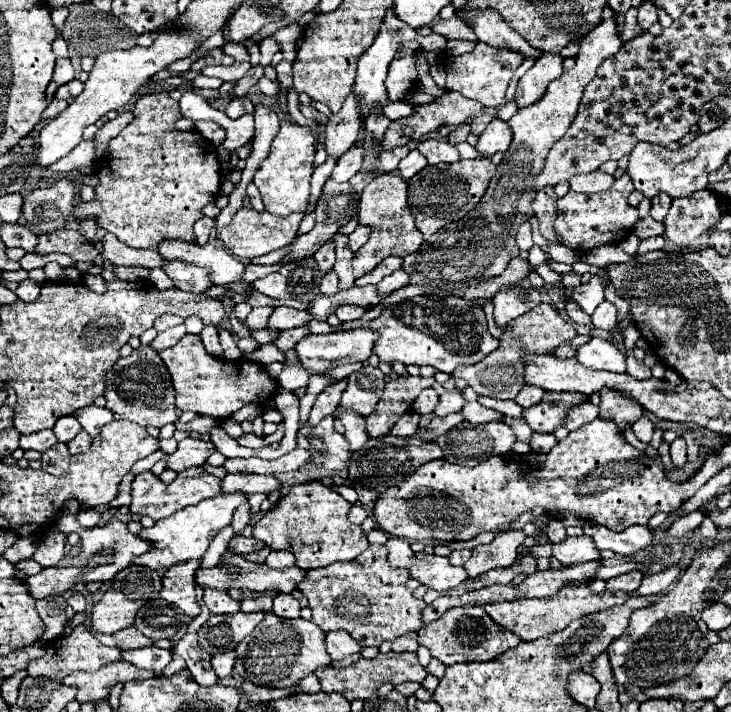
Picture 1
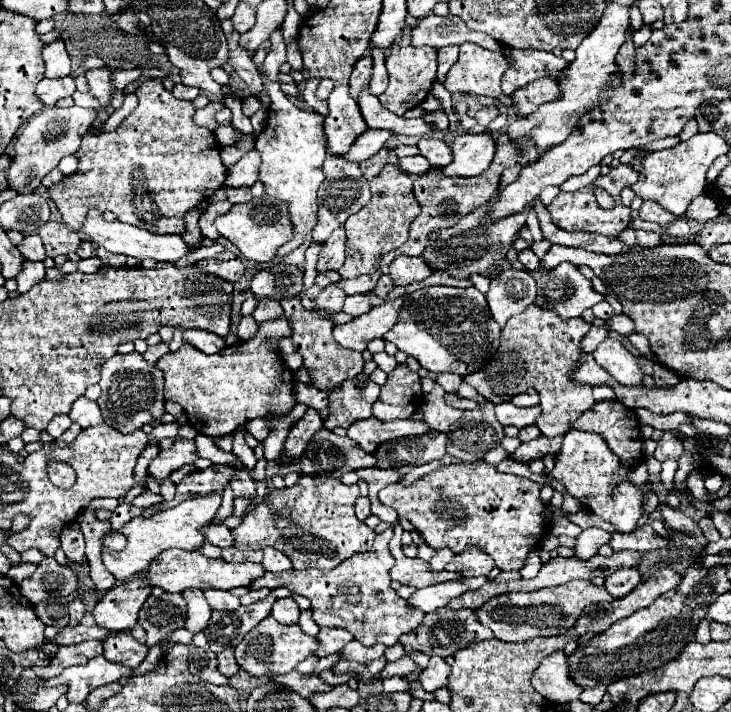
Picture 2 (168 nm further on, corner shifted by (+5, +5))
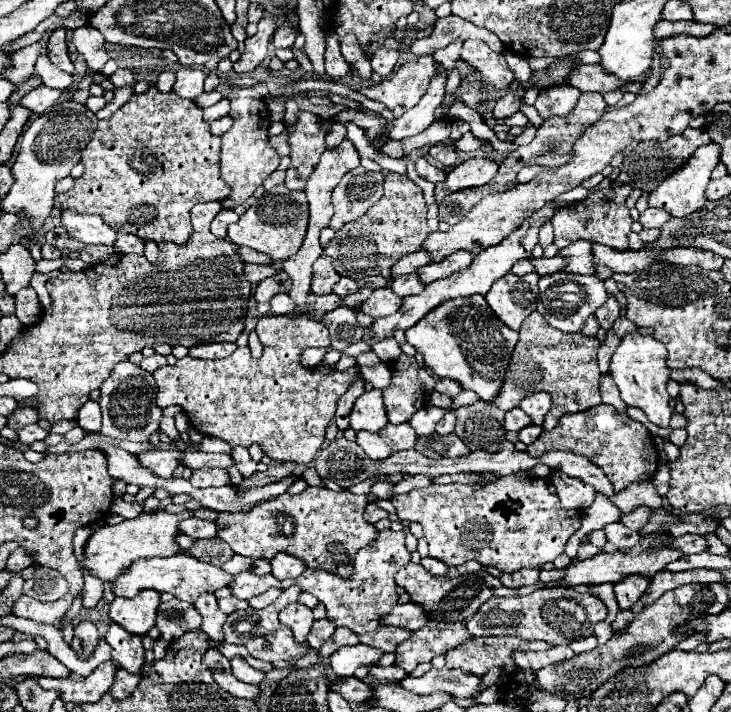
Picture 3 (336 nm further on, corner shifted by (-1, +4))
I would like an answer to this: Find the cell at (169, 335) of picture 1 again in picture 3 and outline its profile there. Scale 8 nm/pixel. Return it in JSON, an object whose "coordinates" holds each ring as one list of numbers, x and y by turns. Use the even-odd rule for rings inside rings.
{"coordinates":[[153,354,153,356,149,356,149,358,145,358,143,362,141,362,141,368,145,368,147,372,155,372,157,368,161,368,161,366,165,366,167,364,167,358,165,356,161,356,161,354]]}

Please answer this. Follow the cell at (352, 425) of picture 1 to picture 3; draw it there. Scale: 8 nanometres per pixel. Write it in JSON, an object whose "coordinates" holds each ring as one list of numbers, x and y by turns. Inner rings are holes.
{"coordinates":[[389,424,385,430,373,434,373,432,357,432,357,444,373,458,373,460,383,460,389,458,393,452,399,450,409,450,415,446,415,432,411,424]]}

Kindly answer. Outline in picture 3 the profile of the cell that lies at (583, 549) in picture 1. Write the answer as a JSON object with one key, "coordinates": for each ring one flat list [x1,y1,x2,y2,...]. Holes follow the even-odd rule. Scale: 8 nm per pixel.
{"coordinates":[[619,522,605,526,605,534,607,534,609,546,613,546,613,548,633,548,641,540,639,532,629,530]]}

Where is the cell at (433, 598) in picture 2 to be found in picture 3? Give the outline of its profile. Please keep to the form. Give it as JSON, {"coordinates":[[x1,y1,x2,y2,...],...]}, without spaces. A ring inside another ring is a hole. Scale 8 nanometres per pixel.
{"coordinates":[[407,602,407,604,397,604,397,608,393,608,389,612,389,616,383,616,385,624,391,626,399,626,399,628,409,628,409,632,417,632,425,622,427,616,425,612,421,612,421,608,417,608,417,604]]}

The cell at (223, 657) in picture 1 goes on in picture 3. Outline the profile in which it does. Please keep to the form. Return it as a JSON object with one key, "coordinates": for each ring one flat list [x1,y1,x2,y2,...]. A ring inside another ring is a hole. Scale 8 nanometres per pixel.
{"coordinates":[[235,656,235,658,231,660,231,666,233,666,233,674,235,674,241,682,259,684,259,682,265,678,265,672,251,668,251,666,245,662,245,658,241,658,241,656]]}

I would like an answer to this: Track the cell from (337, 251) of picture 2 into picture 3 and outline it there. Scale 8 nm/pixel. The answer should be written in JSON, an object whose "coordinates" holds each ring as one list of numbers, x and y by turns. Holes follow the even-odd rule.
{"coordinates":[[321,256,313,264,313,282,311,282,311,294,331,294,333,286,339,282,339,274,333,268,333,260]]}

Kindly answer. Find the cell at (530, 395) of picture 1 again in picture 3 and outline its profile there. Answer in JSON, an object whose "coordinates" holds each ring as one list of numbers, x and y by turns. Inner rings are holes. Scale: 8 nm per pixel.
{"coordinates":[[537,392,537,394,527,396,525,400,521,400,519,408,533,420,533,424,543,426,545,414,547,414,549,408,551,408,551,396,549,396,547,392]]}

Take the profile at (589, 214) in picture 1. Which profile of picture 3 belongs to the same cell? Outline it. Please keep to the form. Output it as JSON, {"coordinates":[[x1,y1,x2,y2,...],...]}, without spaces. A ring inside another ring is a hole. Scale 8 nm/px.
{"coordinates":[[615,186,615,188,605,188,599,190,595,194,591,194,587,200,583,200,581,204,567,208,567,210,559,210,551,224,555,228,555,246,561,250,565,246,569,246,571,242,577,240,589,240,589,242,599,242,605,246,611,246,615,250,625,250,627,248,627,238,631,234,631,216,629,216,629,208,625,206,625,198,629,196,631,186]]}

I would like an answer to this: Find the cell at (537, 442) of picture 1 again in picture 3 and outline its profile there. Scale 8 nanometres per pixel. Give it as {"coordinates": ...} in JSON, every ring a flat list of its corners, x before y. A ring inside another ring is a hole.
{"coordinates":[[529,424,529,426,525,426,521,432,519,432,519,440,523,442,523,444,533,444,537,438,539,438,539,434,541,434,541,426,535,426,535,424]]}

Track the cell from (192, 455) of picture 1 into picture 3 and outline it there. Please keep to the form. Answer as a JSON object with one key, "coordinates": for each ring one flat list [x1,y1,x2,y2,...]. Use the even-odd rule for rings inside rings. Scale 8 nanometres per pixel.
{"coordinates":[[151,450,151,452,137,454,137,460,141,462,141,466,151,470,155,476,169,478,173,470,179,466,181,454,183,452,179,450]]}

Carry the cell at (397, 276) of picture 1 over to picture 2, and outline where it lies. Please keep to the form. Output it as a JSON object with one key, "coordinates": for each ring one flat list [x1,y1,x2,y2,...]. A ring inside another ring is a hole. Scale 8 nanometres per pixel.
{"coordinates":[[397,257,389,265,389,275,395,285,411,285,425,277,429,277,433,271,427,267,427,263,421,257]]}

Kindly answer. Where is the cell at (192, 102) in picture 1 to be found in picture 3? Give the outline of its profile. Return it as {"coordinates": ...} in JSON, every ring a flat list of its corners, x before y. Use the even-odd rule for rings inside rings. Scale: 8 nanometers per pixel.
{"coordinates":[[181,68,177,72,177,82,173,86,173,92,177,92,181,98,195,100,203,92,203,80,207,78,207,72,197,68]]}

